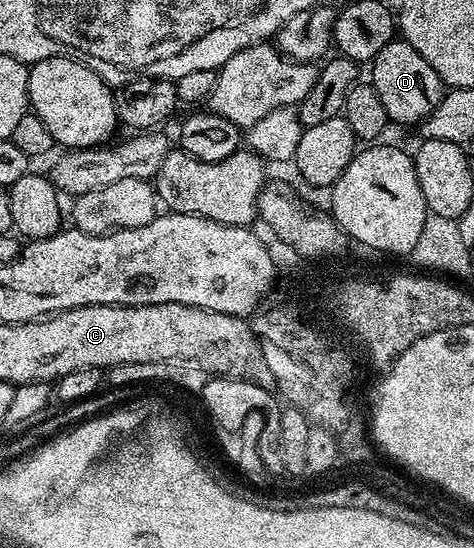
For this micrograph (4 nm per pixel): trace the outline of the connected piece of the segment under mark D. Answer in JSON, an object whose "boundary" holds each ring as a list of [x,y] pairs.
{"boundary":[[[395,38],[376,54],[376,58],[369,65],[368,83],[374,87],[376,94],[380,94],[380,102],[384,102],[384,110],[391,121],[398,124],[421,125],[427,116],[440,106],[444,95],[444,85],[441,78],[412,50],[412,46],[407,40]]]}

